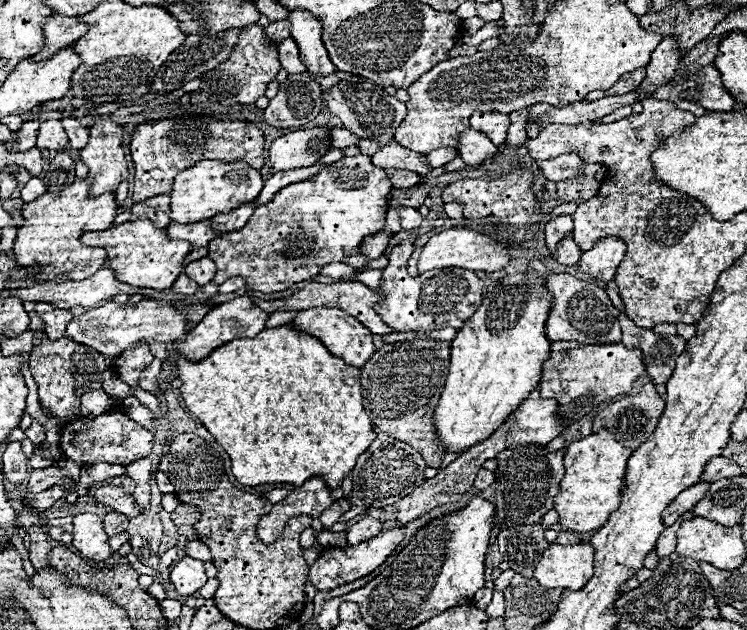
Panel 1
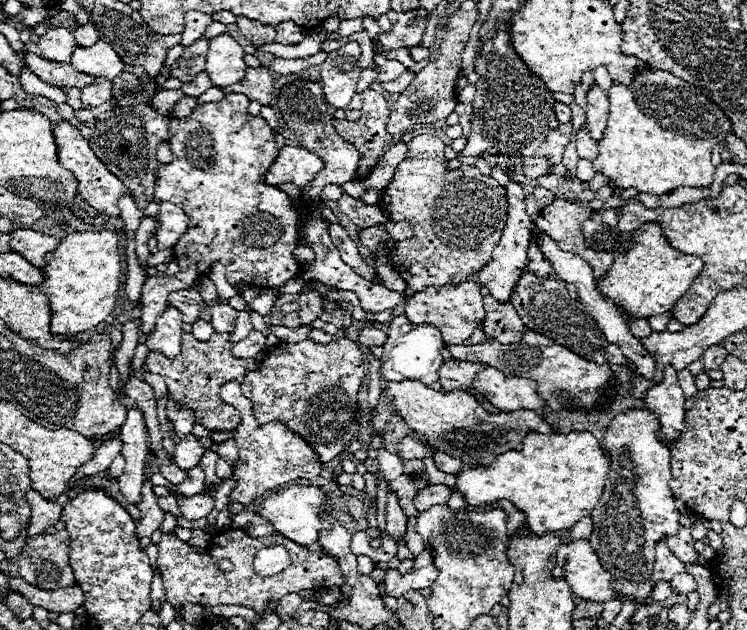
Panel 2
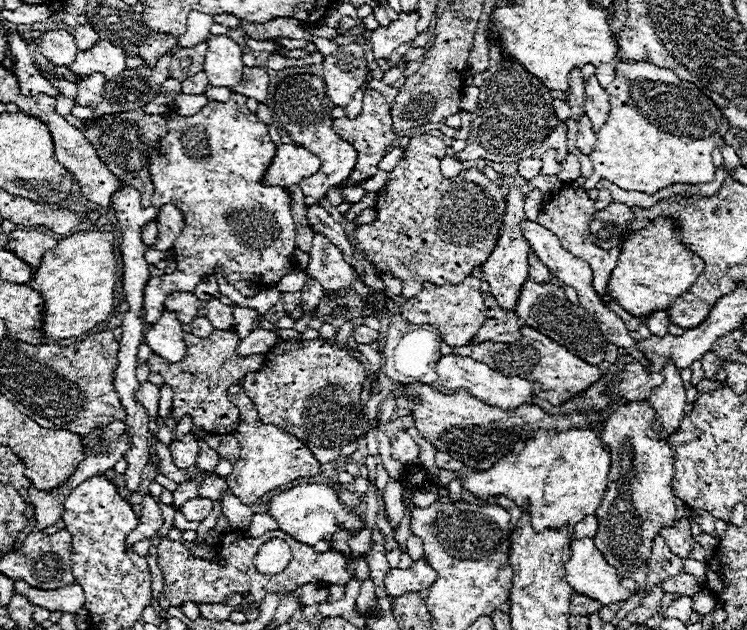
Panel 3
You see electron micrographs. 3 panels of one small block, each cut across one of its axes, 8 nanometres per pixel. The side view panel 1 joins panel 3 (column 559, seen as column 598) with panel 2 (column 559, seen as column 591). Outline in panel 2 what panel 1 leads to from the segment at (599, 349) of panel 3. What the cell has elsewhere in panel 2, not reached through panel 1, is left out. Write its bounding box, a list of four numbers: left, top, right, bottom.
[510,270,606,364]

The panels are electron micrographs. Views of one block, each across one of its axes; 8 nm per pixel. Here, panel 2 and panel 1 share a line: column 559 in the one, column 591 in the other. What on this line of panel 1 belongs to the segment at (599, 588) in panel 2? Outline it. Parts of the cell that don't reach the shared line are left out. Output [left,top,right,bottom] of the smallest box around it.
[534,544,594,590]

